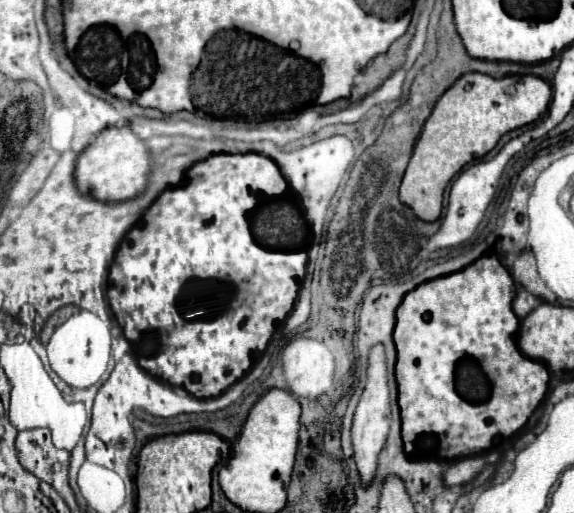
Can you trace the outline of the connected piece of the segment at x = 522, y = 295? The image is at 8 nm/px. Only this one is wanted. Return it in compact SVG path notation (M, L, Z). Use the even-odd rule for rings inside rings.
M520 288L518 294L516 294L516 298L514 298L512 308L514 308L514 314L522 320L522 318L526 318L536 308L536 304L538 304L538 298L534 294L526 292L524 288Z

